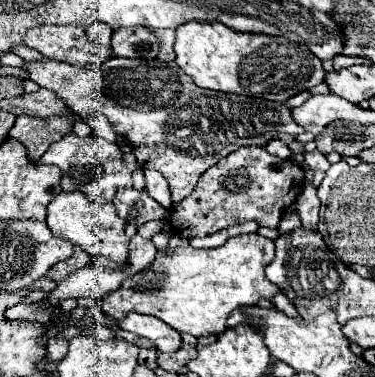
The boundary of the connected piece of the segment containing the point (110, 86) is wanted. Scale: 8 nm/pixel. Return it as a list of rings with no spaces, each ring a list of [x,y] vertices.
[[[113,57],[101,65],[83,65],[75,67],[69,63],[59,63],[51,59],[43,59],[39,63],[27,63],[25,69],[29,71],[29,79],[35,81],[39,87],[53,91],[61,97],[81,119],[89,119],[93,111],[103,113],[113,129],[125,137],[131,147],[133,155],[141,169],[155,169],[159,171],[173,195],[173,203],[185,199],[193,187],[197,185],[203,171],[219,163],[231,151],[251,145],[267,145],[281,133],[303,133],[303,127],[295,123],[291,115],[291,107],[277,101],[267,101],[261,97],[245,97],[245,95],[231,95],[231,93],[217,93],[201,89],[193,83],[189,75],[185,75],[173,61],[159,63],[159,61],[141,61],[141,59],[127,59],[127,57]]]

